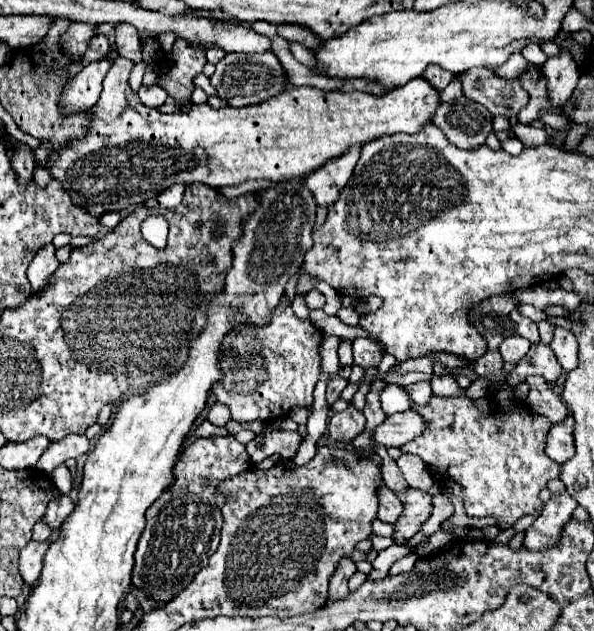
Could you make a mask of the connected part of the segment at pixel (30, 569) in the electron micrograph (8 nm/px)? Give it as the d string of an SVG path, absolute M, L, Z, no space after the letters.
M30 541L20 551L20 573L26 585L34 585L38 581L40 571L42 571L44 553L48 547L50 547L48 541Z

